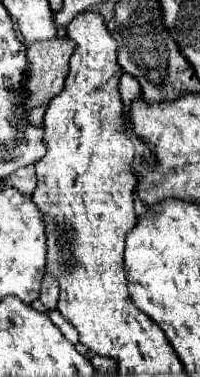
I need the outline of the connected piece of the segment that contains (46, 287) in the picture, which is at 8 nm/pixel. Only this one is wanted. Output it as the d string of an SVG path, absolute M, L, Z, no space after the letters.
M45 275L43 279L43 285L41 285L41 297L43 305L47 309L57 309L57 301L59 301L59 287L57 287L57 281L51 277L51 275Z

